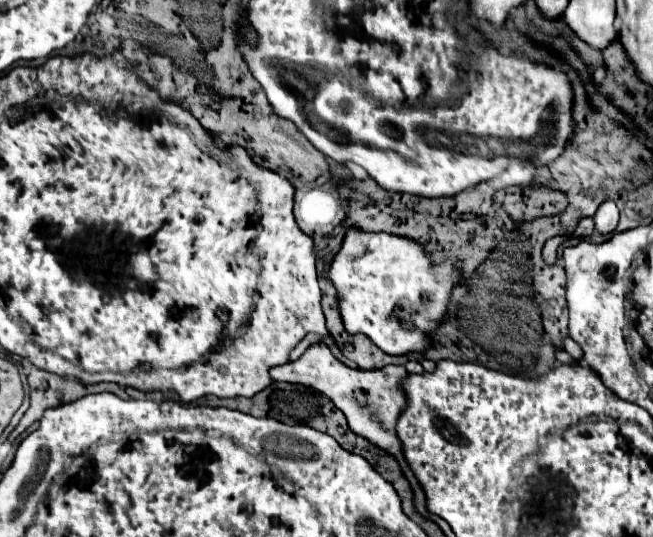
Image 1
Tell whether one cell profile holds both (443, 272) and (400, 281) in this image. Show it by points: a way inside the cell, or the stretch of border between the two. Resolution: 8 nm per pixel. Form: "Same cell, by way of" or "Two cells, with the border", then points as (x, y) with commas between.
Same cell, by way of (419, 273)

